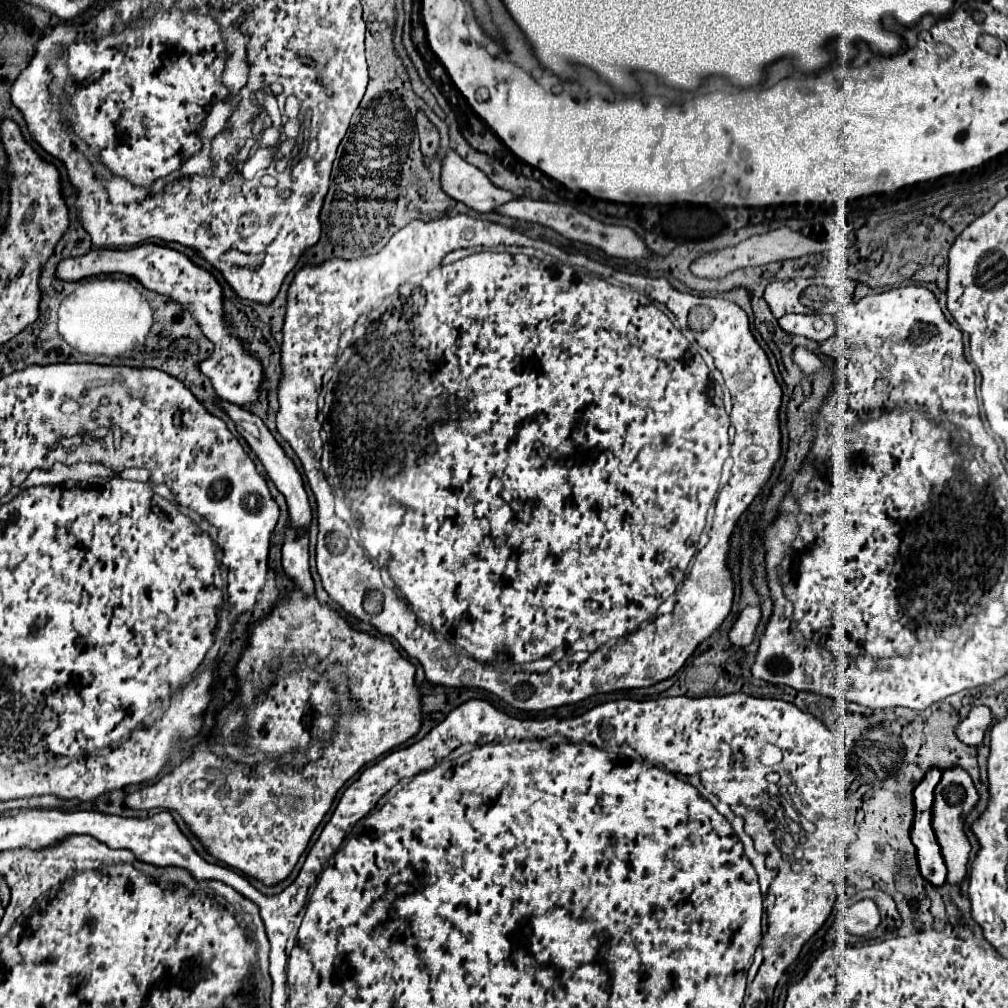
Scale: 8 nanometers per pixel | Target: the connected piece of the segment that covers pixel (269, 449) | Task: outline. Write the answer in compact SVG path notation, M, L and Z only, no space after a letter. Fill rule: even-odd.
M221 400L217 402L223 412L237 424L237 432L247 440L247 444L251 446L251 450L259 456L259 460L263 462L269 478L275 482L277 490L285 496L287 500L287 506L289 506L289 518L291 522L295 522L295 526L303 526L303 530L309 528L309 522L311 522L311 506L309 506L309 500L307 500L307 494L305 494L305 488L303 488L303 482L301 482L301 476L295 468L295 464L291 462L291 458L283 452L283 448L277 444L277 440L273 438L273 434L267 430L267 426L263 424L261 418L257 418L255 414L251 414L249 410L237 406L237 404L231 404L227 400Z

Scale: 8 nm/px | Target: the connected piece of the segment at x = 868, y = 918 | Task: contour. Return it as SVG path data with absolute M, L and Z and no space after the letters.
M859 900L851 904L843 916L843 928L855 936L865 936L873 932L881 922L879 910L873 900Z

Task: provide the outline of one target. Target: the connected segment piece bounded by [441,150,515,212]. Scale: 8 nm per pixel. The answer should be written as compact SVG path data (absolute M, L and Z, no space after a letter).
M447 150L441 160L441 190L477 212L491 212L495 206L515 198L511 192L493 186L481 170L459 158L453 150Z

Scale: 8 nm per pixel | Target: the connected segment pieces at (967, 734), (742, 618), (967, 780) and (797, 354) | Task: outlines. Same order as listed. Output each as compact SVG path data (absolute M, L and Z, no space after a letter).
M975 706L969 710L967 718L957 724L955 736L967 746L979 746L989 724L991 724L991 710L987 706Z
M758 607L745 608L729 630L729 640L735 646L747 646L755 638L755 630L762 621L761 610Z
M955 766L955 768L945 768L941 772L941 780L935 788L931 826L933 826L933 832L941 846L941 856L947 866L947 882L949 884L959 884L967 874L967 860L969 860L971 844L969 844L967 836L963 834L963 818L973 810L977 800L979 800L979 796L973 786L973 780L963 768Z
M795 348L795 352L793 352L793 360L797 362L797 366L805 372L805 374L811 374L811 372L817 372L817 370L821 370L821 360L815 356L815 354L811 354L811 352L807 352L805 348Z

